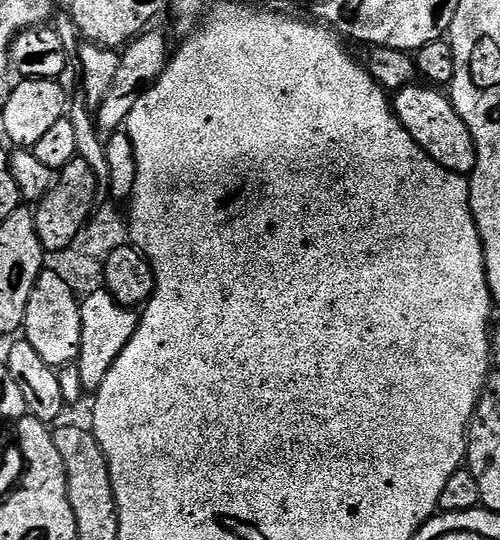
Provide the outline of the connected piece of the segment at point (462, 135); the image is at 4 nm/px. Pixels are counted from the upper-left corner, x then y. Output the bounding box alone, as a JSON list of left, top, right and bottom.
[394,84,476,175]

